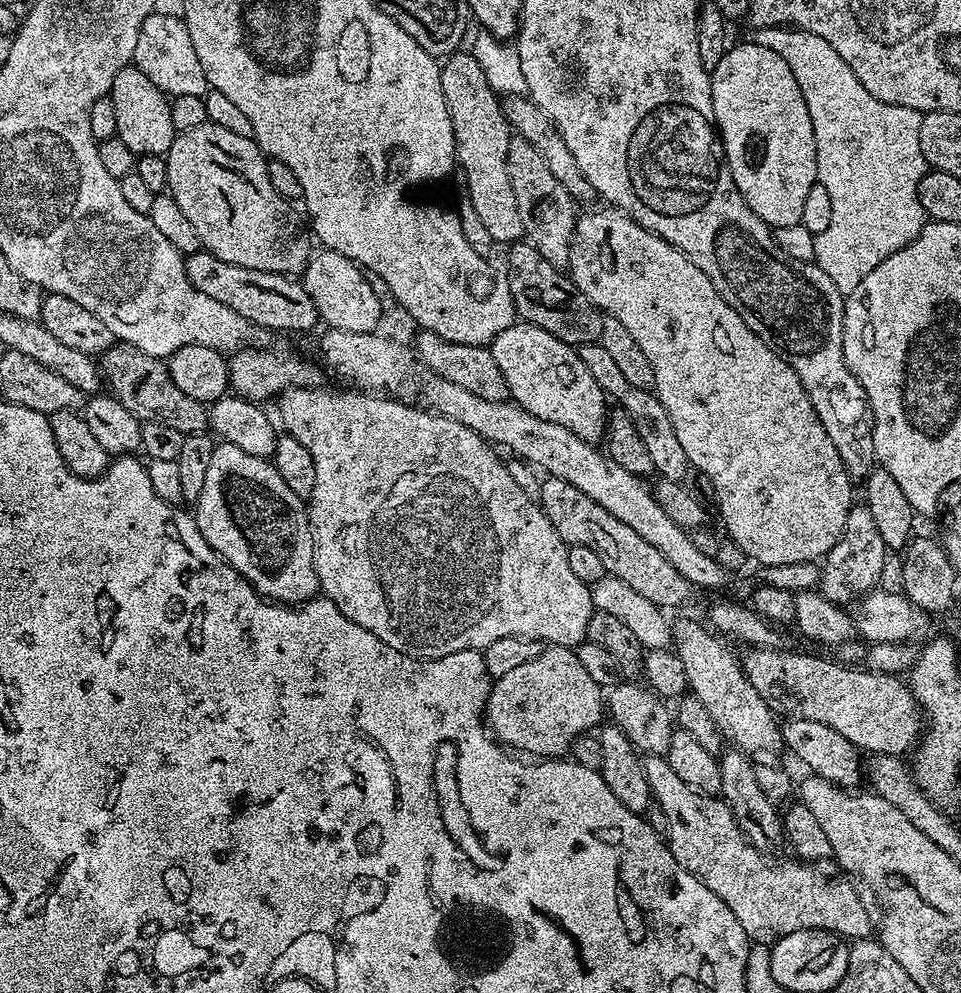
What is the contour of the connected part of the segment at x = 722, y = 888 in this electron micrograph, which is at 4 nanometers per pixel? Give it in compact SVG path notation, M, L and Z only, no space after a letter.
M644 756L643 761L653 801L662 806L666 814L666 843L669 850L688 874L695 878L697 884L703 886L705 892L712 893L727 908L729 916L736 919L742 930L746 930L749 941L776 942L781 936L803 928L821 928L845 938L864 938L871 933L868 932L871 928L873 931L873 917L872 920L868 917L868 908L864 905L863 898L856 893L857 885L851 879L843 875L827 876L816 869L819 867L815 863L797 862L792 858L787 858L781 864L768 864L767 858L760 856L761 849L742 834L742 830L736 825L734 814L720 796L706 796L703 792L696 791L691 784L678 778L674 770L670 770L670 762L665 757Z

